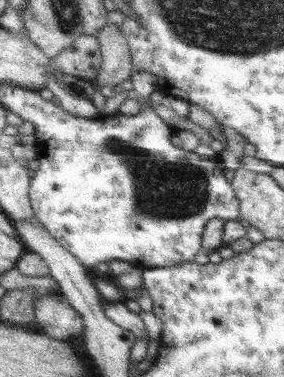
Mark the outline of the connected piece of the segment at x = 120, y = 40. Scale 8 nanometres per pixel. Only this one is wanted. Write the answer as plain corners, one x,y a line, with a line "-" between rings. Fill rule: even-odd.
106,24
97,35
101,44
103,63
91,82
98,89
105,86
119,87
134,74
129,40
123,36
121,25
115,24

